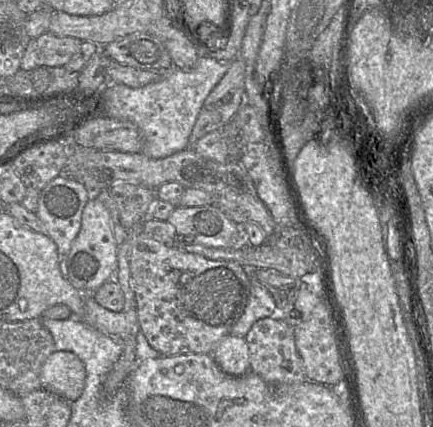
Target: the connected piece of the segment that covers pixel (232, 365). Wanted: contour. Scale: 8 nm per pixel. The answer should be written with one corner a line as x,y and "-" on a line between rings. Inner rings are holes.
228,335
211,352
215,363
229,376
242,376
250,372
249,350
244,338

